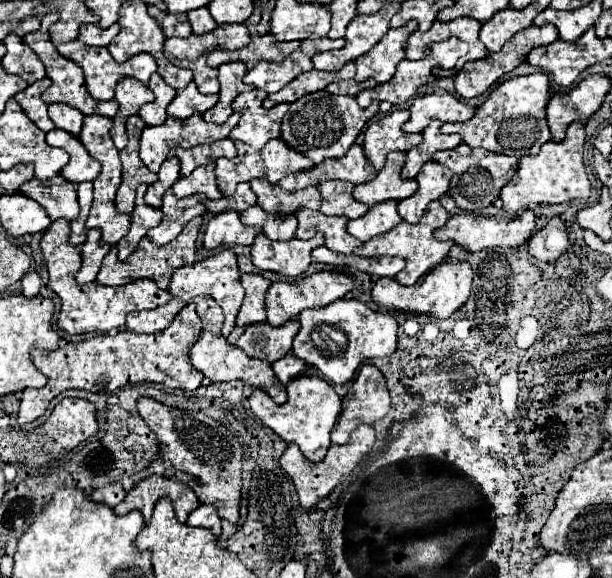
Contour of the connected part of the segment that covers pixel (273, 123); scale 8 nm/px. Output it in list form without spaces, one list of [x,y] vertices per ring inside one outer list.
[[[252,89],[240,93],[232,103],[232,109],[238,111],[242,117],[230,131],[230,137],[246,141],[254,145],[254,149],[262,149],[270,139],[280,137],[280,121],[288,111],[288,103],[280,103],[266,111],[262,107],[264,97],[266,93],[262,93],[260,89]]]

